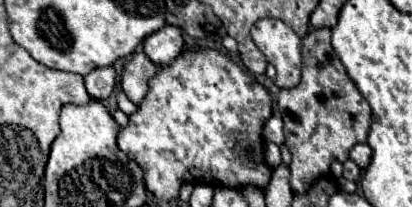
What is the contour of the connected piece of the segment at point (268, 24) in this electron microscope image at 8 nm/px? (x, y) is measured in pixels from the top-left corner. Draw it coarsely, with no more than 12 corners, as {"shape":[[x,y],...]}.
{"shape":[[280,19],[252,27],[256,47],[276,67],[280,89],[296,87],[301,38]]}

